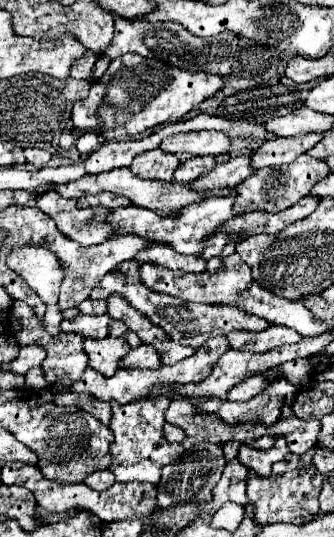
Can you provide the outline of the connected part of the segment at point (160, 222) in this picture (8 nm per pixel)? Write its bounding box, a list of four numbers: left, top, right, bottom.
[110,188,238,256]

